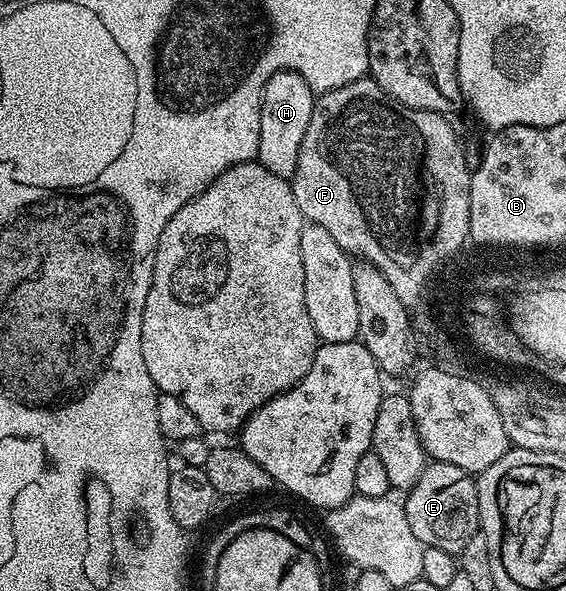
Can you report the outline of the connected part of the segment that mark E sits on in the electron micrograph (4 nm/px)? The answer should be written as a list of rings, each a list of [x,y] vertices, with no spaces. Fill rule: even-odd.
[[[434,461],[428,462],[427,468],[421,473],[417,485],[406,492],[402,504],[405,509],[405,517],[409,517],[409,525],[417,537],[417,541],[421,541],[424,547],[445,549],[445,553],[458,557],[465,549],[465,545],[469,545],[469,541],[473,541],[473,537],[480,534],[479,488],[472,472],[457,469],[457,465]]]

